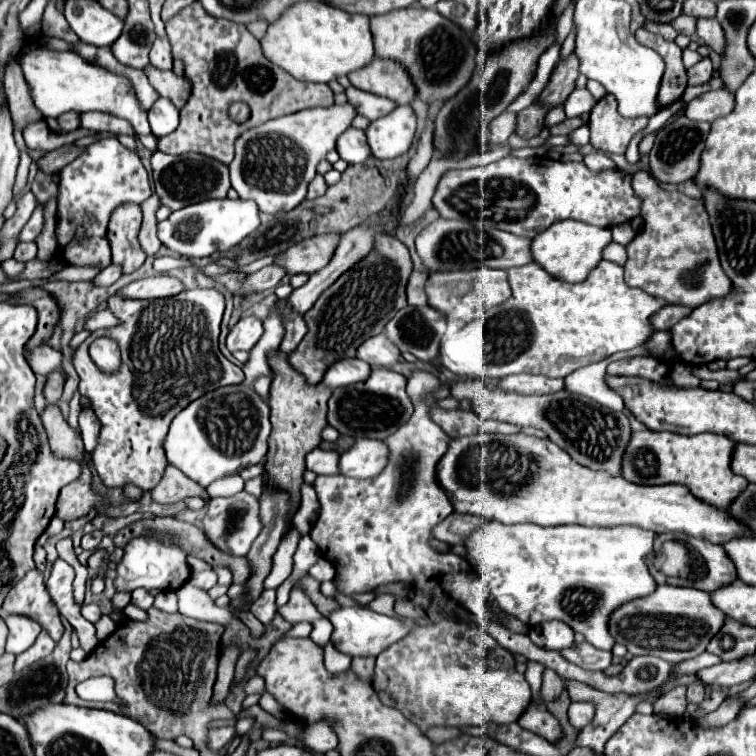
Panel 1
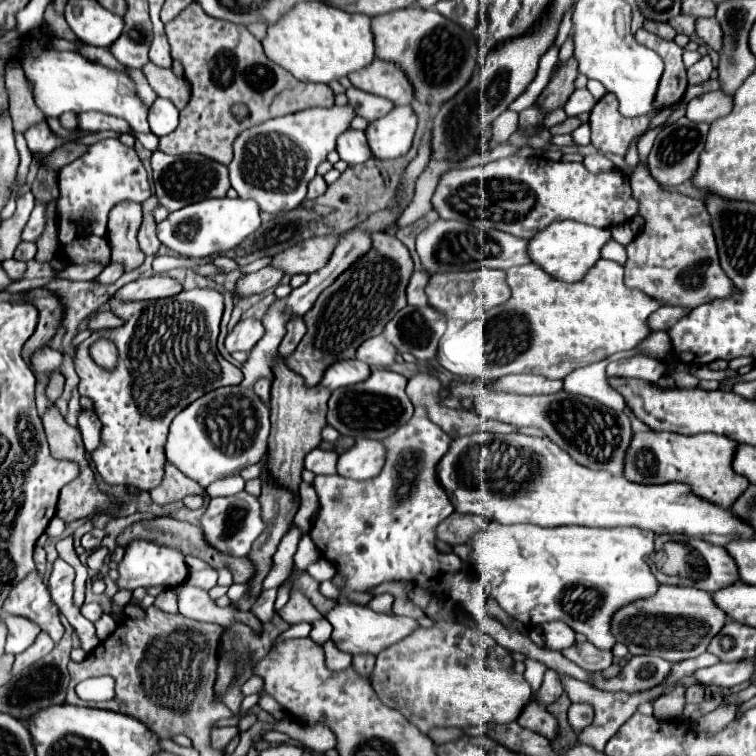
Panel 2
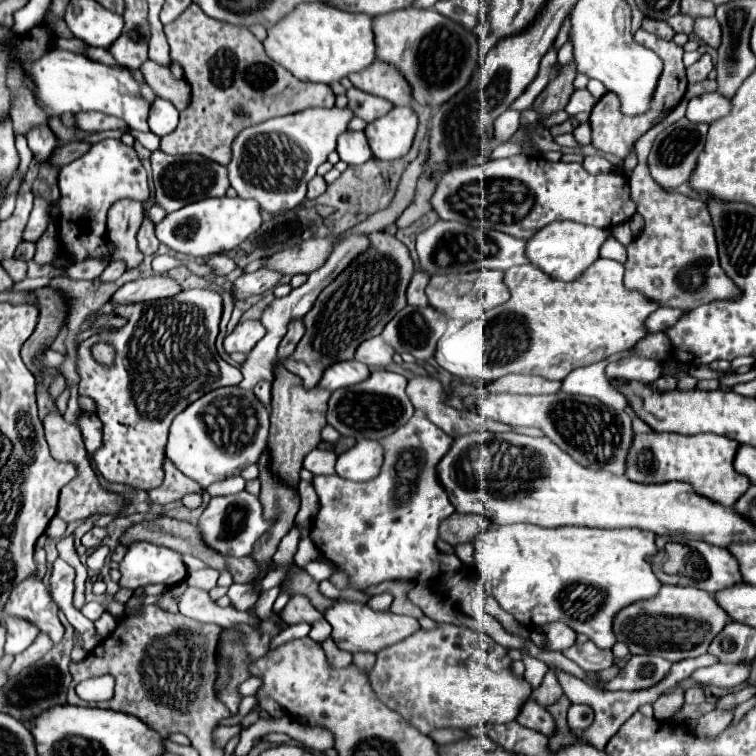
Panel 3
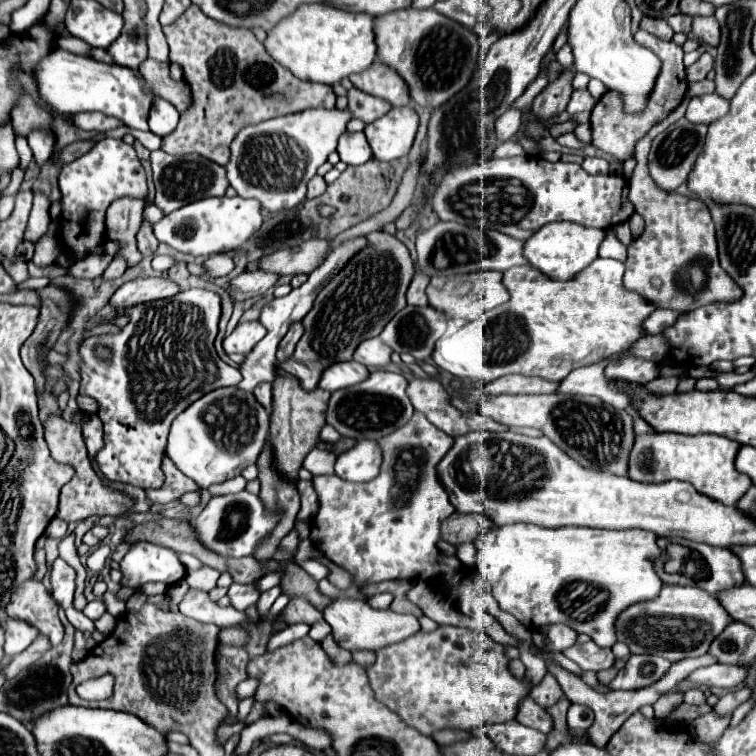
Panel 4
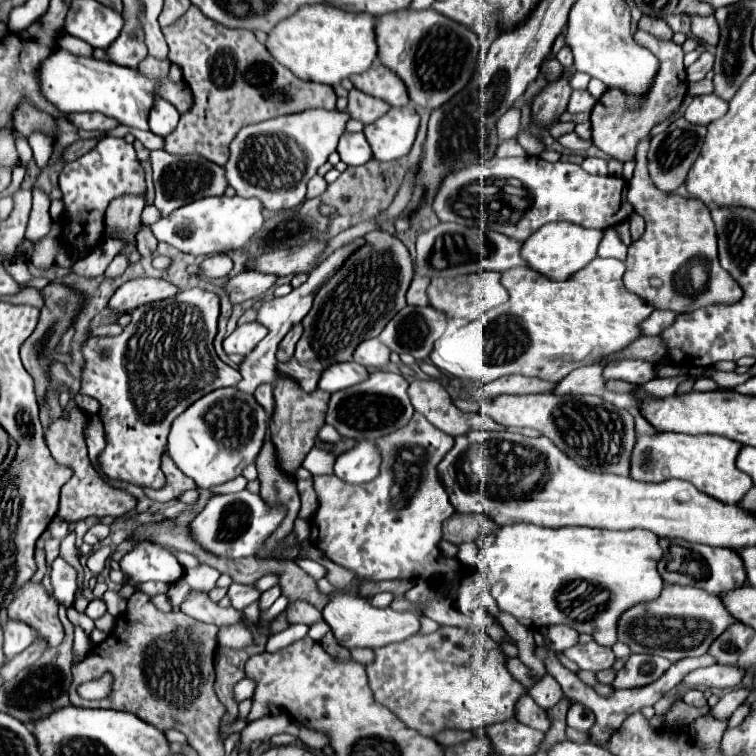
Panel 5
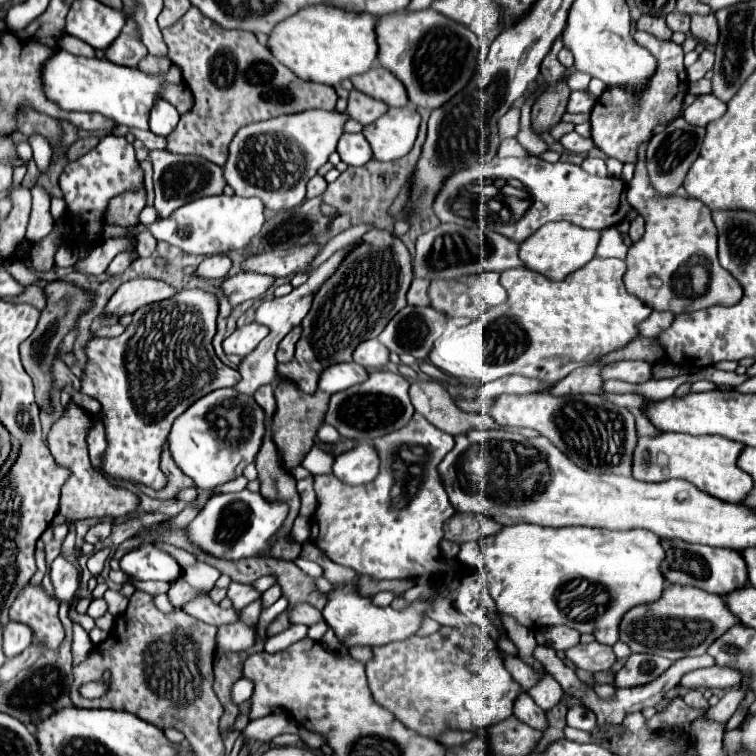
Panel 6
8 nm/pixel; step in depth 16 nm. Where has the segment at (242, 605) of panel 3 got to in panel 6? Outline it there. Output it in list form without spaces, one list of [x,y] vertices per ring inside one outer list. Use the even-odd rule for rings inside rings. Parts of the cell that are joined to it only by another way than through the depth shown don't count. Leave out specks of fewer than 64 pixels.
[[[232,582],[228,586],[228,598],[232,600],[234,608],[242,610],[244,606],[252,604],[254,600],[260,598],[260,592],[254,588],[254,586],[248,586],[248,584],[238,584],[238,582]]]

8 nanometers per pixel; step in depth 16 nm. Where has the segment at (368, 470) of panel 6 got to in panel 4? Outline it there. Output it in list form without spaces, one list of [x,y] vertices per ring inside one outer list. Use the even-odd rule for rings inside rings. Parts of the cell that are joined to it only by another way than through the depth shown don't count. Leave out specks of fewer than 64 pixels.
[[[358,440],[354,448],[340,454],[336,474],[352,482],[368,482],[378,476],[382,464],[382,448],[374,440]]]

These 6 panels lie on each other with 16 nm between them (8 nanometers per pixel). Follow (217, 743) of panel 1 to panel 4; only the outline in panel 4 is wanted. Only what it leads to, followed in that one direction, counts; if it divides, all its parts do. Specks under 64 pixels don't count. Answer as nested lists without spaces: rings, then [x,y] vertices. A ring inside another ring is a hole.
[[[236,722],[236,724],[228,724],[228,726],[220,726],[218,730],[216,730],[216,740],[218,740],[218,744],[220,746],[224,746],[226,744],[226,740],[230,738],[230,736],[234,736],[234,734],[240,734],[240,730],[242,730],[244,726],[242,726],[242,722]]]

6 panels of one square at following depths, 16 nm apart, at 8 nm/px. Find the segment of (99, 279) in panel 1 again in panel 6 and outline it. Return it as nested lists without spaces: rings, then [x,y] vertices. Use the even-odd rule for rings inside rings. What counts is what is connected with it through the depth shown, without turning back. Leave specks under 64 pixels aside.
[[[120,252],[120,254],[110,262],[110,266],[108,266],[106,274],[108,274],[108,276],[118,276],[118,274],[122,274],[128,266],[130,266],[128,254],[126,254],[126,252]]]

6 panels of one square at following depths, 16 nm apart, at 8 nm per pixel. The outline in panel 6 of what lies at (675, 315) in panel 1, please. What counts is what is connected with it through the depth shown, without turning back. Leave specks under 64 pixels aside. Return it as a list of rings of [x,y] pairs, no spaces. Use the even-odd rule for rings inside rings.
[[[654,310],[642,324],[640,324],[640,334],[642,336],[658,336],[664,328],[668,328],[674,320],[672,312],[658,312]]]

